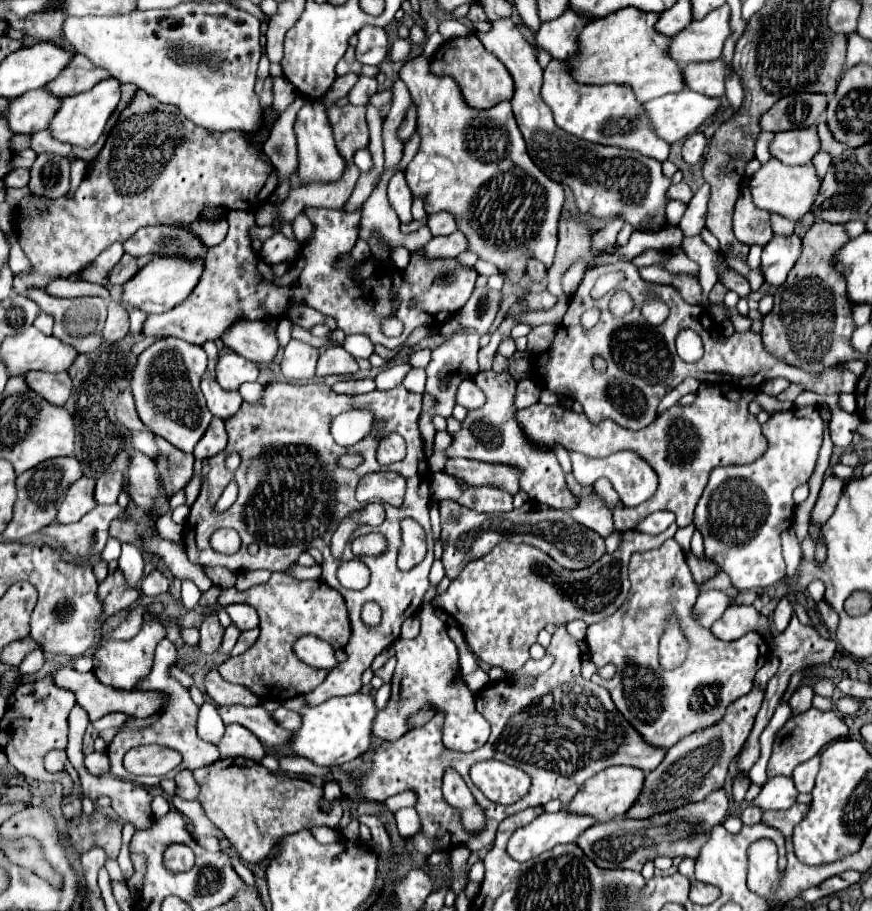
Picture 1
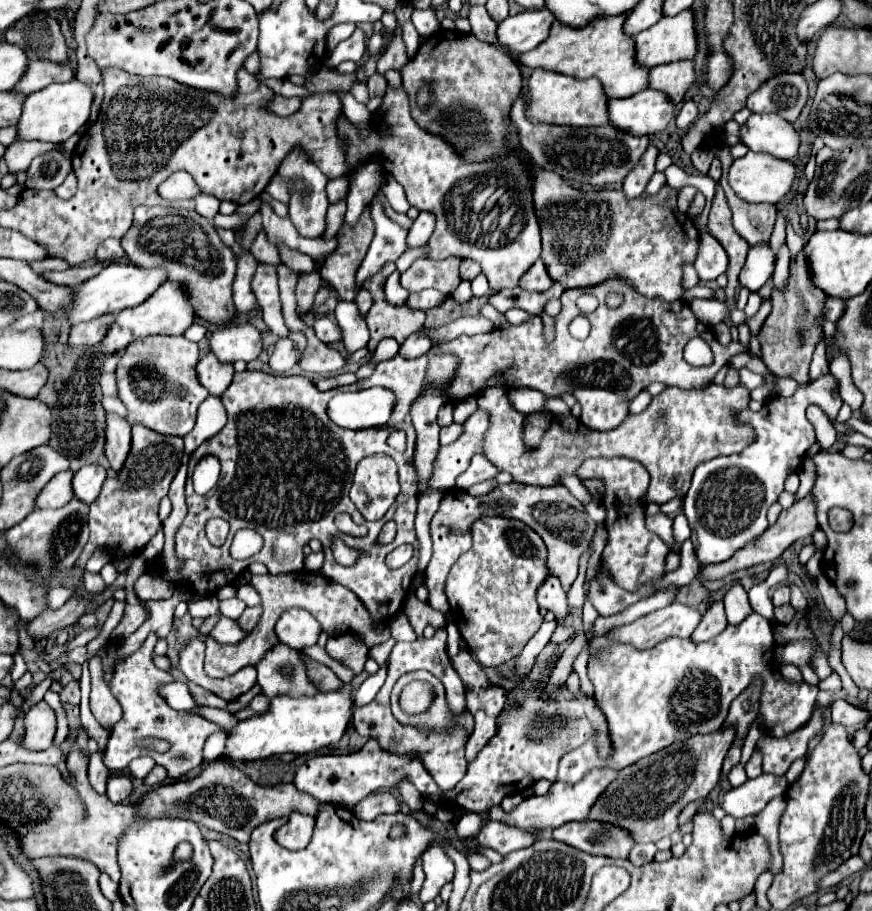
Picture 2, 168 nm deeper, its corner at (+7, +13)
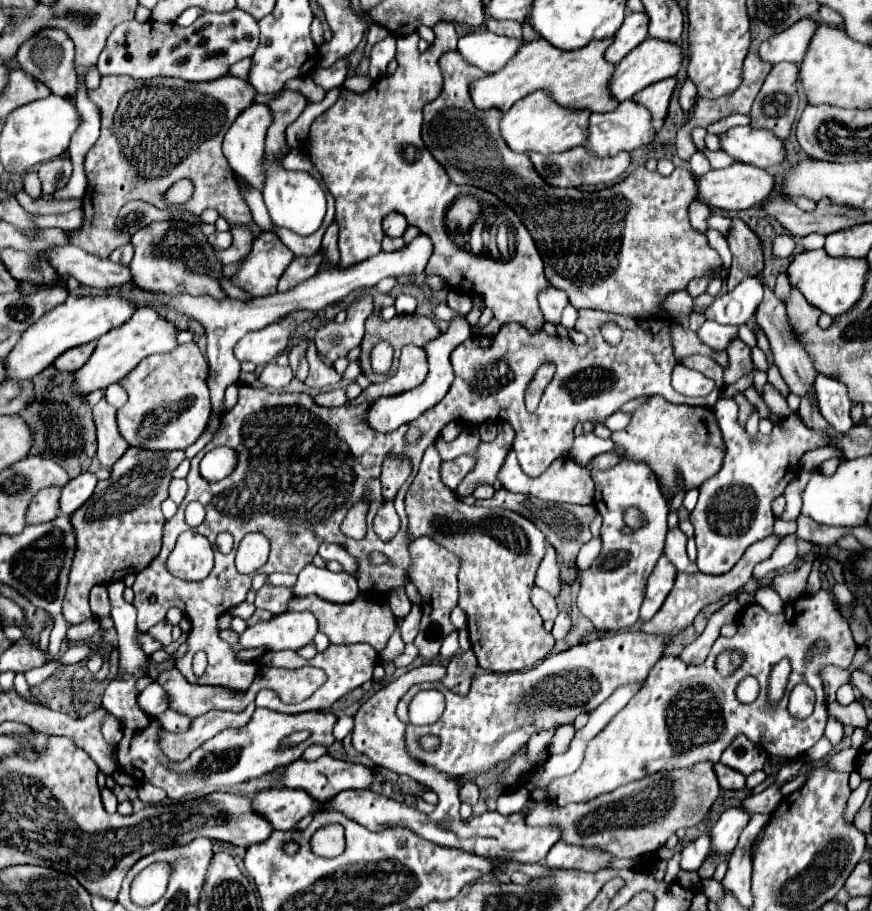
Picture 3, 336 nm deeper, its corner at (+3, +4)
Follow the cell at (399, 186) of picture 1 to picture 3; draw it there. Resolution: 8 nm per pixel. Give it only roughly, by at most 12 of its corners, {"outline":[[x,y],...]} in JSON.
{"outline":[[389,213],[383,219],[387,237],[401,237],[407,221],[399,213]]}

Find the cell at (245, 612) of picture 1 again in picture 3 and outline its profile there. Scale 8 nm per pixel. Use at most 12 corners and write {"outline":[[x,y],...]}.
{"outline":[[263,585],[255,607],[273,615],[285,613],[293,599],[289,587]]}

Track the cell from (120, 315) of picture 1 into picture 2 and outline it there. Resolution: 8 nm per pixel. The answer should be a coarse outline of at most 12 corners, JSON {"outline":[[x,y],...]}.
{"outline":[[103,314],[73,326],[71,346],[101,342],[113,320]]}

